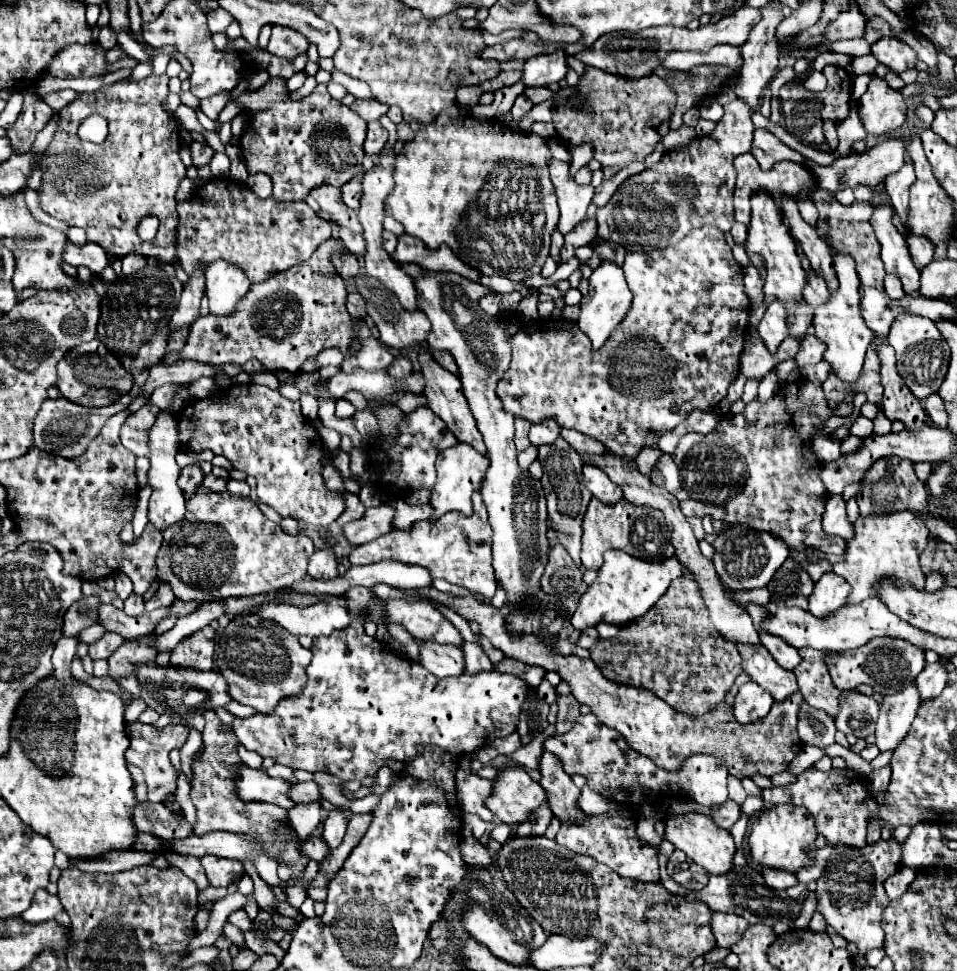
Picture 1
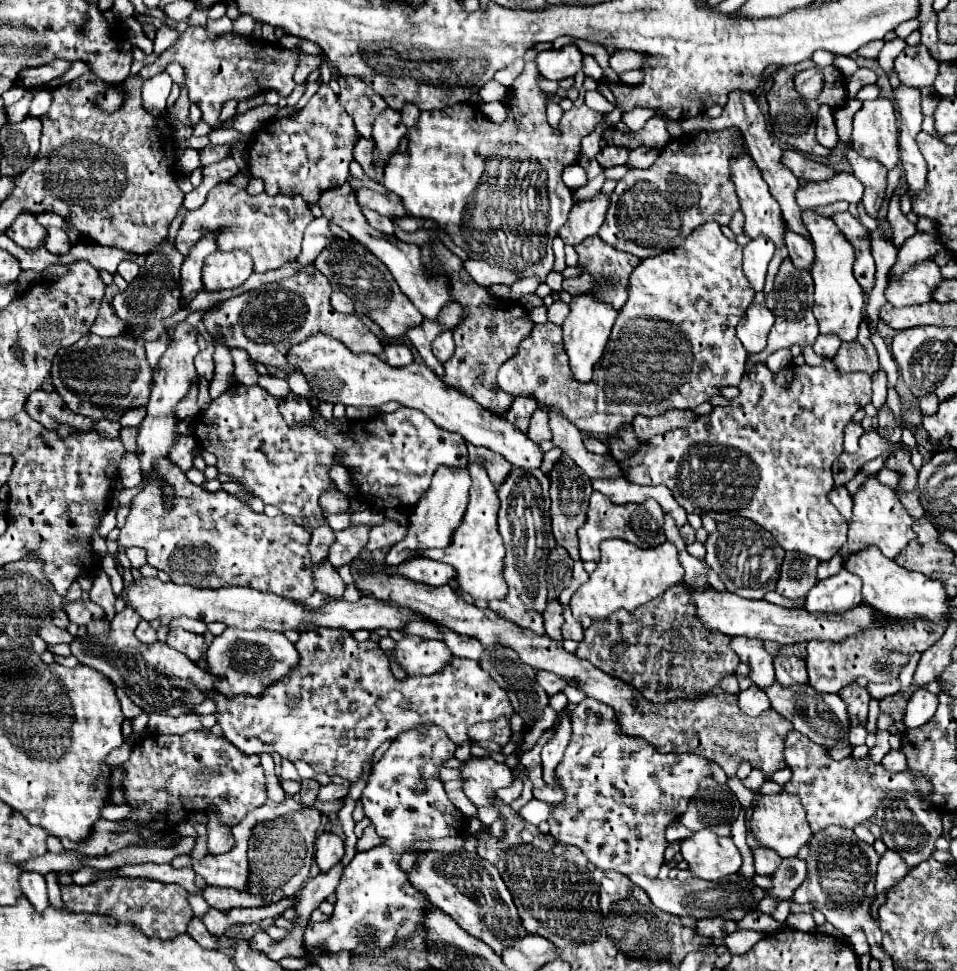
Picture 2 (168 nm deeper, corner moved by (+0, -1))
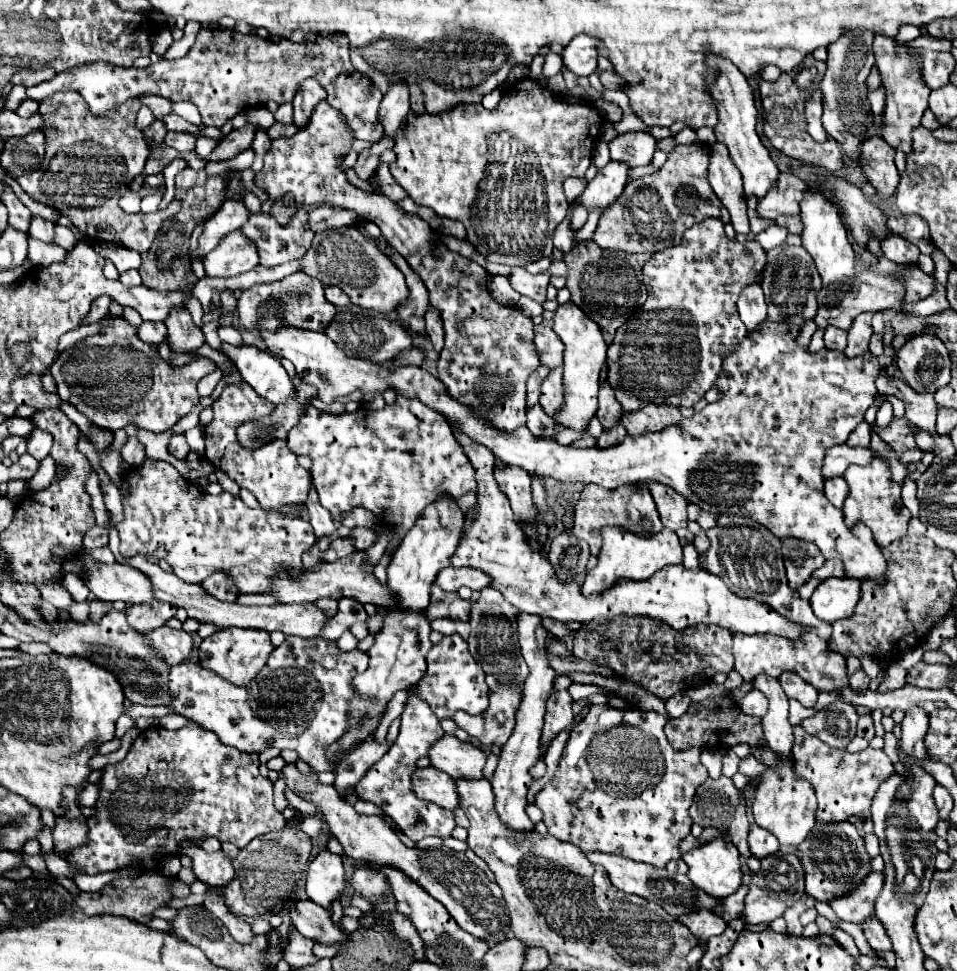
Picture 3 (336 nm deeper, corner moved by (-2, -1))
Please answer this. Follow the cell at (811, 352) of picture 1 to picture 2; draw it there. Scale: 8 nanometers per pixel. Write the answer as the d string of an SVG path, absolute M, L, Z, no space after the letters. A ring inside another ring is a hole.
M819 335L813 349L815 349L815 353L831 359L831 355L835 355L839 345L841 345L841 341L839 341L837 335Z

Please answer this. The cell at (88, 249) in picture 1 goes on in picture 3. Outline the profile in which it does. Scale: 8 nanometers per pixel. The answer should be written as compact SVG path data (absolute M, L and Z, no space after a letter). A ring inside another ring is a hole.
M33 215L33 219L31 219L31 227L29 227L29 235L31 235L33 239L51 243L51 241L53 241L53 229L55 229L53 223L49 223L49 221L45 221L45 219Z

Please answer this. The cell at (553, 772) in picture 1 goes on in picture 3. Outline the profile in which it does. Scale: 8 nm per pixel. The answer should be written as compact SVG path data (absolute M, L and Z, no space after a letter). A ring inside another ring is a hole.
M551 691L547 699L547 713L545 713L545 725L543 725L543 735L541 743L547 745L551 739L557 737L561 729L573 723L573 709L571 709L571 695L569 691Z

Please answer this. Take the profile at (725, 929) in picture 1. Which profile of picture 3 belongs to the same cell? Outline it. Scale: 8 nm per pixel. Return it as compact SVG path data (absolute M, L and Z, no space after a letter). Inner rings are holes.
M693 911L677 917L677 921L683 923L699 941L707 941L713 935L721 935L727 927L725 921L711 911Z

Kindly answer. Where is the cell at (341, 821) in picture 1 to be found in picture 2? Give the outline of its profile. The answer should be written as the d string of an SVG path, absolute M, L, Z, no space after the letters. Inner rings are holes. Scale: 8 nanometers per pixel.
M319 833L315 841L315 861L321 871L329 871L341 857L345 855L345 845L343 839L335 833Z

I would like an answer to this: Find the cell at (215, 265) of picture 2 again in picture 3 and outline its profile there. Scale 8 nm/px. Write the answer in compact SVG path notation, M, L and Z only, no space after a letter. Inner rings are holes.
M241 229L231 231L221 239L221 245L203 257L203 265L209 277L235 277L259 265L257 247L251 239L245 239Z

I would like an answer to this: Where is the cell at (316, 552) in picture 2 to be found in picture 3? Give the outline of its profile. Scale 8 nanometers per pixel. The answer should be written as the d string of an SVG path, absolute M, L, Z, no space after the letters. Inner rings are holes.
M313 487L313 491L309 491L309 499L305 501L307 505L307 511L309 511L309 523L313 525L315 529L315 535L317 537L323 537L323 535L331 535L335 531L335 525L333 525L333 519L329 515L329 511L325 511L325 507L321 507L319 499L317 499L317 491Z

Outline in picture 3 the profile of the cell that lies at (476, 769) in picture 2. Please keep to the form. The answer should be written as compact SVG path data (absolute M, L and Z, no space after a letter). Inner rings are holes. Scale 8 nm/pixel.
M445 733L431 749L429 759L431 765L453 779L465 777L465 779L481 779L483 777L483 765L485 765L485 753L465 741L459 741L455 735Z

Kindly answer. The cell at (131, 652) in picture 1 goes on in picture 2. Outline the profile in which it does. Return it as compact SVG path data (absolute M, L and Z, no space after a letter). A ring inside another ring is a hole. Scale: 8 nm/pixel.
M141 621L139 627L135 629L135 635L139 641L145 641L145 643L155 643L157 641L157 623L151 623L151 621Z

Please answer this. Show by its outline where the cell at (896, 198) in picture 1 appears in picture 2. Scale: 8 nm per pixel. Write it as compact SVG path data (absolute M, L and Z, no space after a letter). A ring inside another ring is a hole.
M891 195L891 201L889 201L889 215L887 215L887 219L889 219L891 227L893 227L893 243L895 243L897 249L905 243L907 237L911 237L911 235L917 233L915 225L903 215L899 201L901 201L899 195Z

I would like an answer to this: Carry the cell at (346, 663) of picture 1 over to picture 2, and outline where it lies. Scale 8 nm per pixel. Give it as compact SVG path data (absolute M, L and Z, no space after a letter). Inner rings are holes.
M313 627L301 633L301 639L295 643L301 653L301 661L295 671L277 681L273 687L265 689L259 697L235 697L227 699L217 691L211 693L211 699L217 703L217 723L221 725L227 741L231 741L239 751L247 755L277 753L289 761L305 761L315 773L327 773L343 777L351 783L363 777L365 763L371 761L371 755L385 741L397 739L399 733L415 729L419 725L437 725L455 745L469 741L469 727L475 723L487 723L501 717L511 719L511 701L507 691L503 691L495 679L471 659L457 659L435 675L419 677L409 675L405 679L395 679L389 669L389 659L381 647L367 639L363 643L355 641L351 631L331 629L331 627Z

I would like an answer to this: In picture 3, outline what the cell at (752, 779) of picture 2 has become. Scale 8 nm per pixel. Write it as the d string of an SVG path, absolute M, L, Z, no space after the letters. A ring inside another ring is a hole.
M749 753L745 759L741 759L741 763L739 763L739 773L747 775L747 777L759 777L765 769L767 769L767 767L761 765L751 753Z

